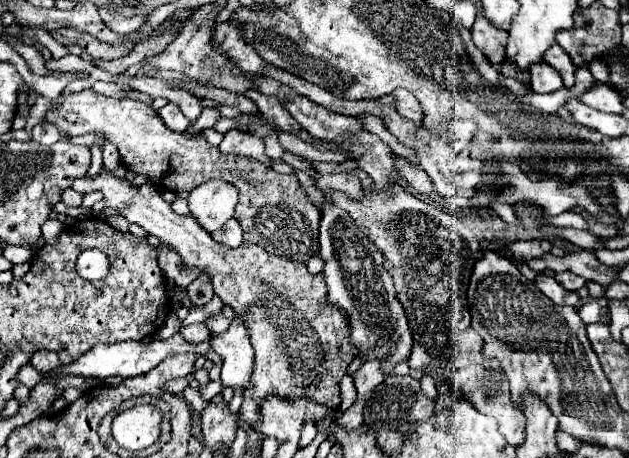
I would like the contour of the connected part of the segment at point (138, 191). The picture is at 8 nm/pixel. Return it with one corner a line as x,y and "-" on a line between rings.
101,168
97,176
77,178
77,182
73,182
71,188
81,194
101,192
103,198
97,204
93,204
95,216
99,216
103,208
115,208
121,216
127,218
127,222
139,224
149,234
171,244
181,254
183,264
187,268
199,268
201,272
211,274
213,290
223,300
223,304
229,304
237,314
243,314
247,306
251,308
247,326
249,326
251,344
255,350
255,362
253,362
253,372
251,372
251,386
245,392
247,400
243,400
243,406
239,410
241,420
253,426
259,420
259,402
267,394
279,394
283,398
309,398
329,408
337,408
341,404
339,382
347,374
349,364
355,360
357,348
355,344
351,344
351,324
347,322
347,314
343,314
337,306
331,308
327,302
327,286
325,286
323,274
313,276
309,274
305,264
291,262
289,258
273,256
265,252
263,248
249,244
249,242
243,242
239,248
233,248
233,250
227,246
219,246
219,242
215,242
211,234
207,234
193,216
175,214
171,206
161,198
161,194
155,190
155,186
151,186
151,182
143,186
133,186
129,180
117,178
113,176
111,170

